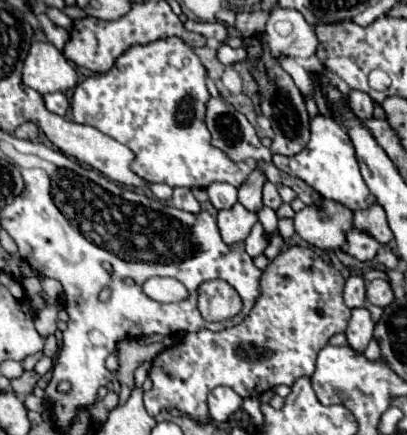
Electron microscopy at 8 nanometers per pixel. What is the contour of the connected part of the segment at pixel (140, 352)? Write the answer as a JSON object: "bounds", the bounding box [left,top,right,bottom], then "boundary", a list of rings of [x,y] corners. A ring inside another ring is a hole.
{"bounds":[116,339,164,405],"boundary":[[[124,339],[116,345],[116,357],[118,357],[118,369],[116,379],[120,381],[122,391],[118,393],[120,401],[118,405],[124,405],[128,401],[128,395],[134,387],[134,369],[142,361],[154,359],[164,349],[164,343],[152,343],[152,345],[140,345],[136,339]]]}

